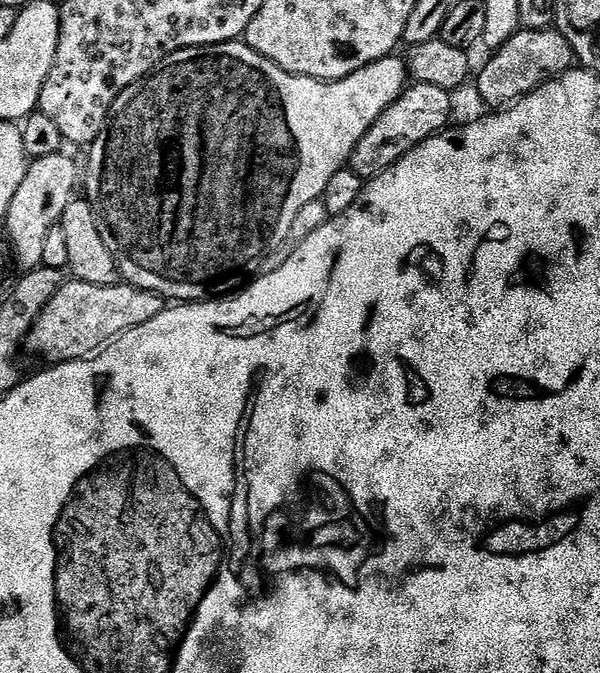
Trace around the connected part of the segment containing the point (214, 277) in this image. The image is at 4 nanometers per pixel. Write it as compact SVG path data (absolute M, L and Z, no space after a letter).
M246 42L207 44L204 48L183 48L170 54L147 76L126 86L126 90L118 94L114 106L108 111L108 120L102 134L98 134L98 138L87 149L86 199L96 212L102 242L110 246L110 254L114 254L121 277L136 288L157 292L159 296L172 302L203 302L219 297L225 290L239 289L245 283L244 276L253 275L251 264L266 259L280 243L288 240L290 226L294 226L298 210L323 197L326 182L330 182L330 178L334 178L334 174L338 174L338 170L351 161L352 151L356 149L366 130L370 130L370 126L382 115L384 109L389 108L404 93L410 77L407 63L398 57L396 54L383 56L378 62L367 64L345 80L325 82L309 76L295 76L282 70Z

